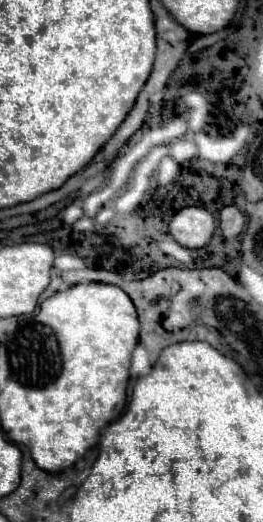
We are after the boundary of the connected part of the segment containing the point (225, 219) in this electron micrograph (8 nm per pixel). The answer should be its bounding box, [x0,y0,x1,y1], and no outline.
[219,207,245,237]

